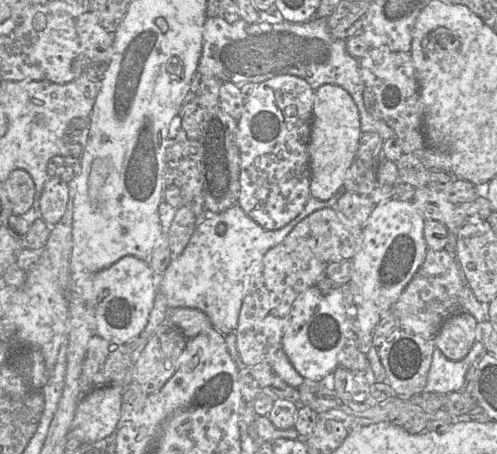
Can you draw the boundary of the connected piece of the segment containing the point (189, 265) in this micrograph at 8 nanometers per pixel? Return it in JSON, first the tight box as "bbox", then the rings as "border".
{"bbox":[158,188,345,334],"border":[[[344,188],[339,190],[326,201],[310,196],[299,214],[298,221],[295,218],[278,230],[264,229],[238,204],[219,214],[207,214],[204,219],[199,220],[183,252],[173,257],[169,267],[159,278],[158,289],[165,295],[168,309],[179,307],[199,309],[207,315],[213,328],[222,334],[235,332],[243,300],[250,290],[255,271],[265,253],[282,244],[292,229],[311,213],[335,207],[345,191]]]}

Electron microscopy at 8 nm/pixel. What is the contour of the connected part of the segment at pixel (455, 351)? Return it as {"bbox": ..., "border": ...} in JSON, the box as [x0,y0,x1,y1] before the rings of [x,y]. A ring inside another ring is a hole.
{"bbox":[434,312,476,361],"border":[[[468,312],[447,318],[434,337],[438,348],[449,360],[459,361],[468,355],[475,342],[476,319]]]}

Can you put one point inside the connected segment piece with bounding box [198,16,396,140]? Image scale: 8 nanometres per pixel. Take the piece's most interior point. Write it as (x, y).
(239, 52)

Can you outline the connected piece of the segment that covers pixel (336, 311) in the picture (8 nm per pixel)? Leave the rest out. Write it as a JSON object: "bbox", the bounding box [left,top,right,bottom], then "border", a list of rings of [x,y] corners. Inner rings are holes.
{"bbox":[282,285,357,382],"border":[[[314,285],[297,298],[283,334],[282,349],[303,378],[319,382],[337,368],[338,354],[347,341],[350,316],[357,319],[356,306],[347,305],[340,287],[322,292]]]}

